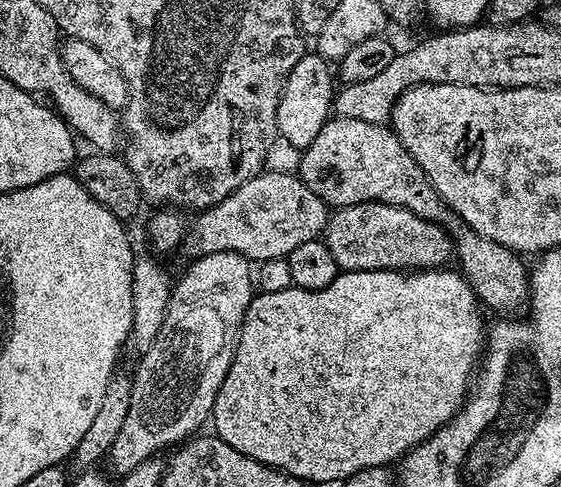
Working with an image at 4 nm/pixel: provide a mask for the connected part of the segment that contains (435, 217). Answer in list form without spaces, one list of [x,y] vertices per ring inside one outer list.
[[[331,116],[320,127],[320,135],[312,139],[307,149],[301,150],[296,175],[306,184],[312,195],[320,198],[327,207],[341,207],[379,201],[399,205],[420,219],[441,225],[454,242],[453,256],[458,257],[460,272],[479,302],[487,310],[495,309],[498,315],[518,315],[527,308],[530,300],[530,273],[519,254],[505,249],[487,237],[481,237],[468,227],[461,217],[447,205],[435,191],[428,175],[408,155],[404,143],[395,135],[393,128],[376,123],[364,123],[364,119],[348,119]]]

